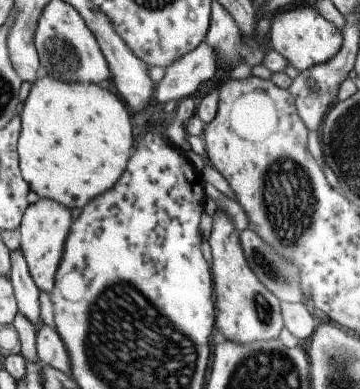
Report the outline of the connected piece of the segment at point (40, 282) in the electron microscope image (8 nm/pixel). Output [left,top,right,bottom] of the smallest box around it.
[16,198,71,295]

